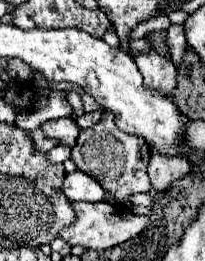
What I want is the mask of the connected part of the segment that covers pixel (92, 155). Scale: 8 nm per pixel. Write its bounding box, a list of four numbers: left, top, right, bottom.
[71,110,151,202]

